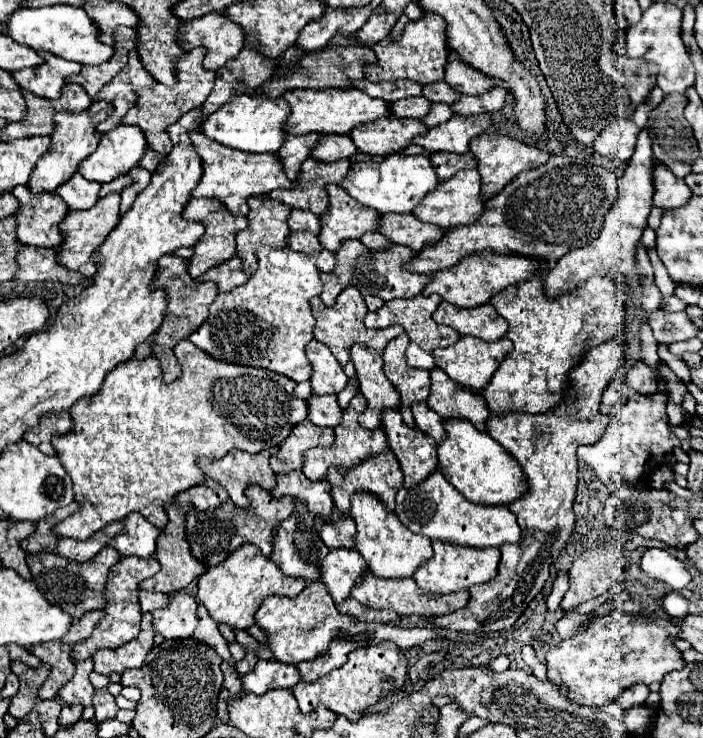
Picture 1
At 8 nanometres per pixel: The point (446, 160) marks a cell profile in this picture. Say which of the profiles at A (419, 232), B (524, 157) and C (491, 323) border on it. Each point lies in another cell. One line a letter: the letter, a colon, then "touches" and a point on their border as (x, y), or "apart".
A: apart
B: touches (475, 157)
C: apart

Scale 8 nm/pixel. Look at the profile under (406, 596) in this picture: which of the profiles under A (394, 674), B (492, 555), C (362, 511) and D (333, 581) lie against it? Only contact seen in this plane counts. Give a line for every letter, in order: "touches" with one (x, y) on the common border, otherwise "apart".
A: apart
B: touches (434, 592)
C: touches (388, 578)
D: touches (358, 582)

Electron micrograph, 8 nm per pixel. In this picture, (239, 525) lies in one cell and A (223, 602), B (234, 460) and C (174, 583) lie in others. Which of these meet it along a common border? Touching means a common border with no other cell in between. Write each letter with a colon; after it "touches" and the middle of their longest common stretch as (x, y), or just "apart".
A: touches (257, 546)
B: touches (247, 496)
C: touches (188, 544)

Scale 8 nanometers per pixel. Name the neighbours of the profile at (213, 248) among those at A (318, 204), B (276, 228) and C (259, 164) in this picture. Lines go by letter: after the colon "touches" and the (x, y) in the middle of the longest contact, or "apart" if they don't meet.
A: apart
B: touches (239, 233)
C: touches (220, 203)

